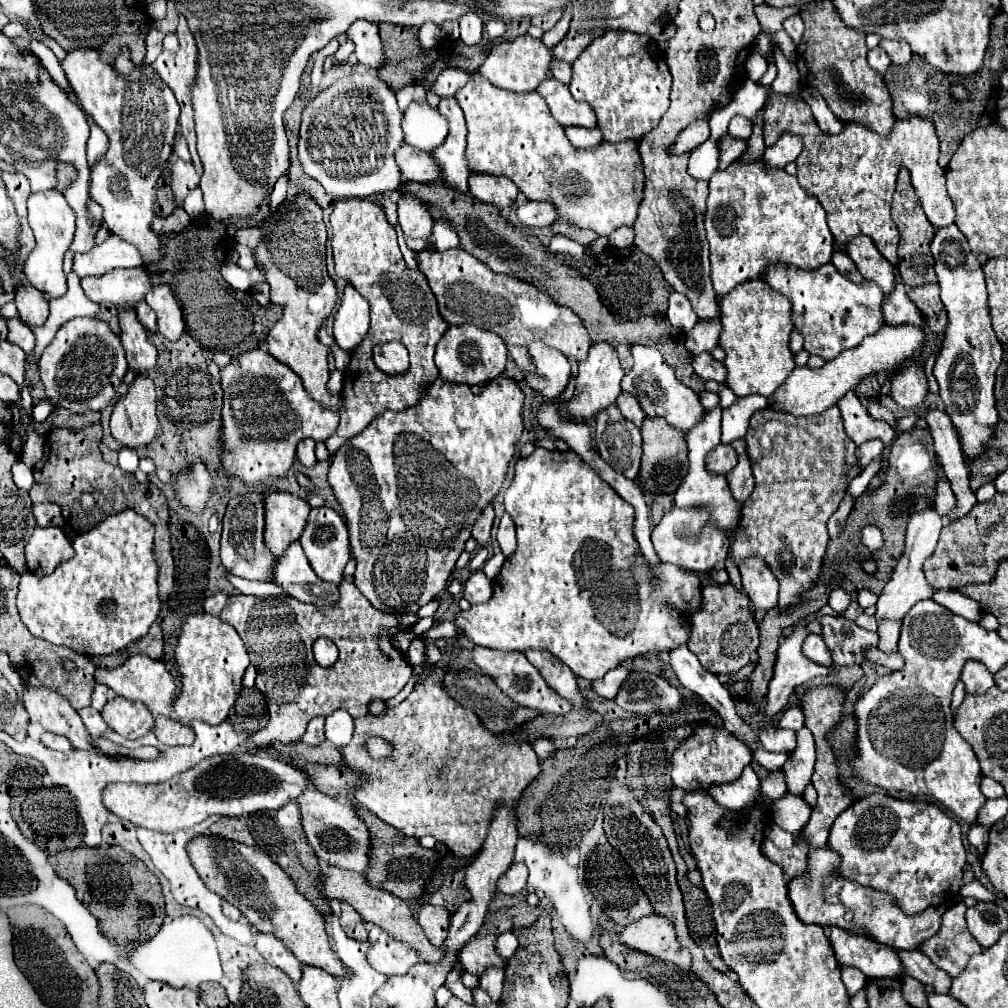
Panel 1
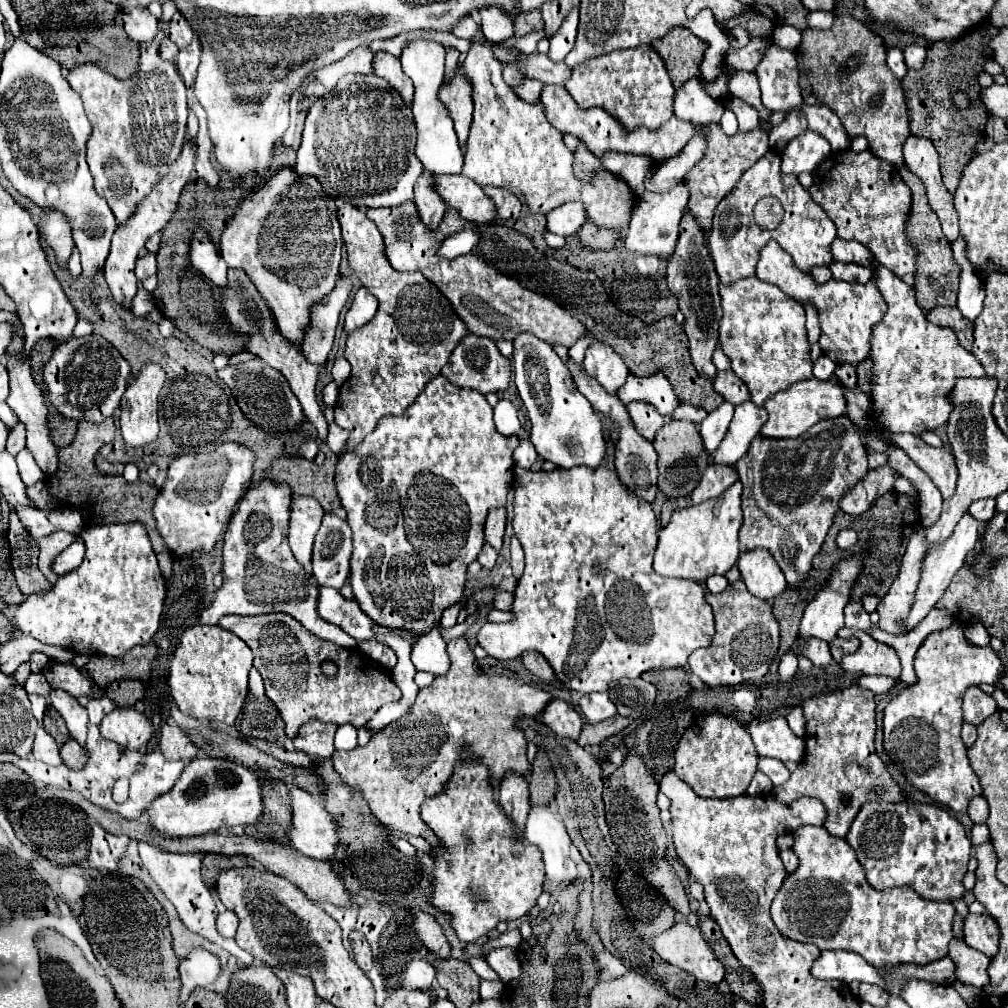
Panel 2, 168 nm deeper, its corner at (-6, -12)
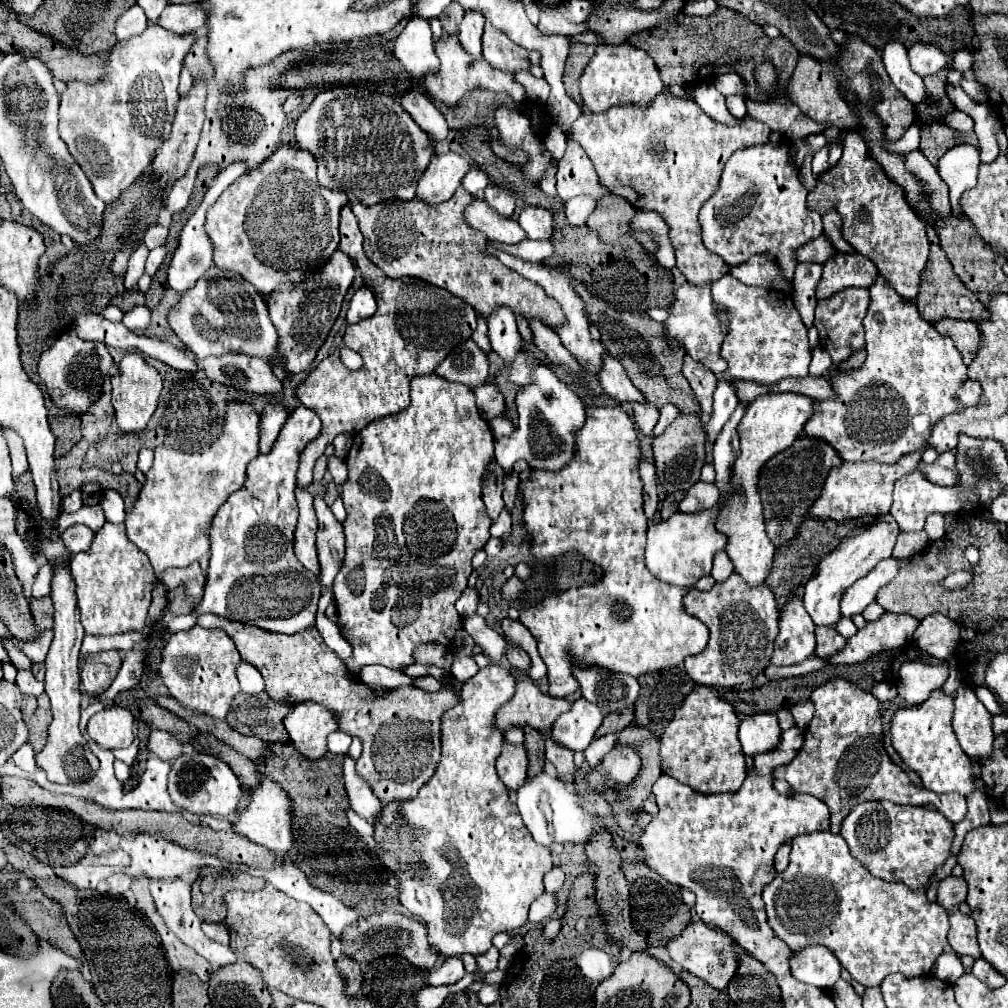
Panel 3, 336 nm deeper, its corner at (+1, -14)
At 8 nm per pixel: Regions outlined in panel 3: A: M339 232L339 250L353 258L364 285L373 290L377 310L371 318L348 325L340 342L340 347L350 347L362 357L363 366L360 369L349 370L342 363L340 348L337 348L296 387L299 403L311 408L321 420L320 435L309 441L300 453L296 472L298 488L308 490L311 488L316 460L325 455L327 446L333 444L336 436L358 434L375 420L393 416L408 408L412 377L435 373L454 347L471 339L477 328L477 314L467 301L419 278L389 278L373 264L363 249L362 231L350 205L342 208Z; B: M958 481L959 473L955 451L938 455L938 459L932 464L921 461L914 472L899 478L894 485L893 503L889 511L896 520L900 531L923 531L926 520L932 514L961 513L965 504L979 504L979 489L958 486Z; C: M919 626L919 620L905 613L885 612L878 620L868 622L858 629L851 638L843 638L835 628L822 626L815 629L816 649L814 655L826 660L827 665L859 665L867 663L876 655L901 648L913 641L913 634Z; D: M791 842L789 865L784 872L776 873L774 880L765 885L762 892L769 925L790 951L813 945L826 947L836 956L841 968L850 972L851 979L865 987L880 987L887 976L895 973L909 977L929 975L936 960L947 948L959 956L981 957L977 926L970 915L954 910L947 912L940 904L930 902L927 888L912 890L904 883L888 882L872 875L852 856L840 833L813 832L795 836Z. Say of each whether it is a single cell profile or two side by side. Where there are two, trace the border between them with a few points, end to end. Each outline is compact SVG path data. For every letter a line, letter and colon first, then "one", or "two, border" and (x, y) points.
A: one
B: two, border (917, 469), (933, 483), (956, 485)
C: two, border (846, 638), (842, 647), (822, 658)
D: two, border (949, 912), (946, 935), (948, 947)

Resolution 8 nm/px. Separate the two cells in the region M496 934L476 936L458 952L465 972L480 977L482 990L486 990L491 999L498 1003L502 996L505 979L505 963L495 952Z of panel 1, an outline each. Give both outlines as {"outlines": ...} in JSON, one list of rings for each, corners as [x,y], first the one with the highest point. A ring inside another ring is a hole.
{"outlines":[[[[496,934],[476,936],[458,952],[465,972],[481,977],[488,967],[505,966],[503,958],[495,952]]],[[[505,966],[488,967],[485,972],[481,974],[480,984],[482,990],[486,990],[491,996],[491,999],[498,1003],[502,996],[502,988],[505,979]]]]}

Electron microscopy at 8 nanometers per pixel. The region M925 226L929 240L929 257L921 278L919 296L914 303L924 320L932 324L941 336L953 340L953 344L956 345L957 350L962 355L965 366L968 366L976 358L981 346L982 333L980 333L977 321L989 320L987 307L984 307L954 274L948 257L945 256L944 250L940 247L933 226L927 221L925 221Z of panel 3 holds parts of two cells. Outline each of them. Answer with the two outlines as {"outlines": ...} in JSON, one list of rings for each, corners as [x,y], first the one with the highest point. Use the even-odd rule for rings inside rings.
{"outlines":[[[[925,221],[925,226],[929,240],[929,257],[921,278],[919,296],[914,301],[920,316],[932,325],[939,323],[942,319],[969,320],[973,322],[989,320],[987,307],[984,307],[976,296],[969,292],[968,288],[964,287],[958,276],[954,274],[948,257],[945,256],[944,250],[940,247],[933,226],[927,221]]],[[[942,319],[933,326],[941,336],[953,340],[965,366],[970,365],[981,346],[982,333],[978,323],[969,320]]]]}

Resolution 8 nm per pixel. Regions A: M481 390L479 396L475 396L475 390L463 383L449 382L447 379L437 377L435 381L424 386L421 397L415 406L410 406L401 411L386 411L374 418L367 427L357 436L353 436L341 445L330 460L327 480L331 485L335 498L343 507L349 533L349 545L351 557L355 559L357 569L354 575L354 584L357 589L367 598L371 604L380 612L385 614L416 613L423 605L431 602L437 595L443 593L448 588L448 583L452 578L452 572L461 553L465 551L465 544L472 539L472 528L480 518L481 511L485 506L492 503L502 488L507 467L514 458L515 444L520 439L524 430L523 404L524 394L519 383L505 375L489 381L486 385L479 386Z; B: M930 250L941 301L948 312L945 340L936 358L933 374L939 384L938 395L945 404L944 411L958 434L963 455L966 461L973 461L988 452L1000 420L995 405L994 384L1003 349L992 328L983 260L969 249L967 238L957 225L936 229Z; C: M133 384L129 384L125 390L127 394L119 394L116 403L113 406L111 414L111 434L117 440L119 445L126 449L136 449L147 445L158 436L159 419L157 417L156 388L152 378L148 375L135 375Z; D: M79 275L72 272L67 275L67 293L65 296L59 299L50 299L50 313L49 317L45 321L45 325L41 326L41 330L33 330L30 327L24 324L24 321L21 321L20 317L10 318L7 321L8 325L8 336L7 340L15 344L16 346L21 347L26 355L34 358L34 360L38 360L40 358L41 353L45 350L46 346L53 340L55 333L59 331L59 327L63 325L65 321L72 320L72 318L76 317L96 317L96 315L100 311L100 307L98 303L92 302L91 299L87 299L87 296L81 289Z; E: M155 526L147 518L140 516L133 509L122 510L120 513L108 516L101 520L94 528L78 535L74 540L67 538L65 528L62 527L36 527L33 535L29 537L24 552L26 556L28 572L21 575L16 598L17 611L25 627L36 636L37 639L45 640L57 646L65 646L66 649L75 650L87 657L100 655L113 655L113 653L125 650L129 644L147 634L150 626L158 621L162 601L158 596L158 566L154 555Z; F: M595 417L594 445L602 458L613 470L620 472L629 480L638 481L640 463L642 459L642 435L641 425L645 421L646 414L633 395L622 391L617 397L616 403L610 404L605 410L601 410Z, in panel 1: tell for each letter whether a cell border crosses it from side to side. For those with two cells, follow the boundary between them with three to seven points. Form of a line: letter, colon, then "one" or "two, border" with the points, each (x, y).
A: one
B: one
C: one
D: two, border (32, 329), (31, 331), (35, 336), (35, 344), (29, 355)
E: two, border (72, 541), (71, 545), (74, 553), (50, 573), (39, 576), (30, 571), (28, 572)
F: two, border (616, 402), (620, 411), (639, 427)

